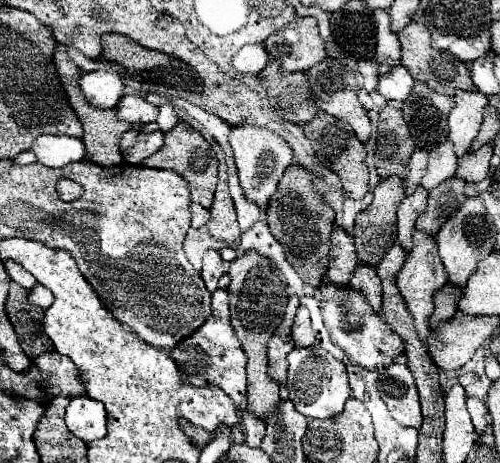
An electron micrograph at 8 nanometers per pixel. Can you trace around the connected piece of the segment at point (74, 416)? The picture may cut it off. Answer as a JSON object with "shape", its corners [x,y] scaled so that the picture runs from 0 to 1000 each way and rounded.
{"shape":[[[154,855],[130,881],[130,916],[138,933],[170,959],[198,950],[214,937],[214,890],[202,868],[174,855]]]}

